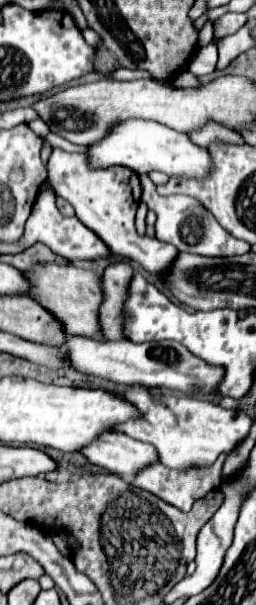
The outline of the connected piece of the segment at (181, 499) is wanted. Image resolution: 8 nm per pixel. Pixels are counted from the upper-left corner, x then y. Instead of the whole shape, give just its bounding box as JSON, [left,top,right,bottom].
[135,455,225,511]

